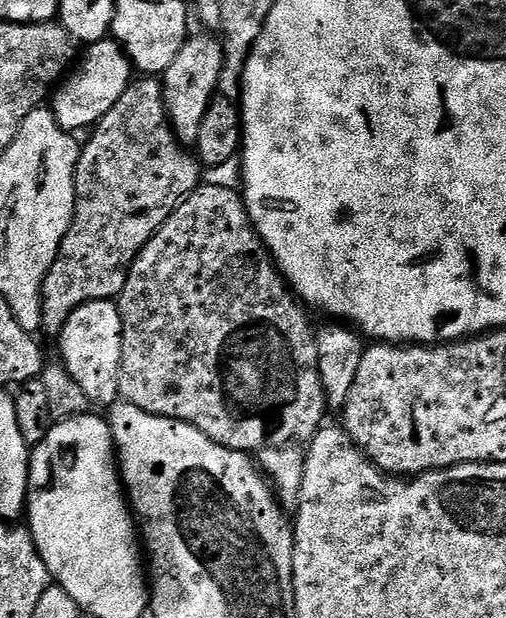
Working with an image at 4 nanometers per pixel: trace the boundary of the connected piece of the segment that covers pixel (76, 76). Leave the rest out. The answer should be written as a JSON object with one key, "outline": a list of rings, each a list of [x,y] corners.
{"outline":[[[99,39],[97,43],[87,44],[85,51],[88,52],[85,53],[84,60],[82,55],[75,70],[63,80],[64,88],[57,93],[56,100],[52,99],[50,103],[50,109],[56,114],[56,120],[63,131],[76,133],[79,132],[79,127],[88,129],[99,123],[101,117],[114,109],[114,101],[126,93],[128,84],[134,79],[132,61],[115,39]]]}

